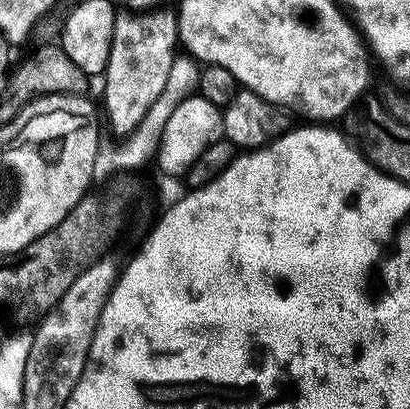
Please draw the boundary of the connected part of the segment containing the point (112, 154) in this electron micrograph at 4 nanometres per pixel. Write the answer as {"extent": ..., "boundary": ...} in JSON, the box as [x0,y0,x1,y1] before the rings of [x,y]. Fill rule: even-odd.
{"extent":[93,55,201,183],"boundary":[[[188,55],[175,56],[172,70],[168,75],[165,89],[157,97],[156,103],[145,113],[144,119],[138,124],[137,129],[127,134],[120,145],[100,145],[97,149],[96,160],[93,164],[93,182],[101,183],[110,176],[115,176],[117,171],[130,171],[132,167],[138,167],[157,154],[159,143],[162,141],[164,124],[168,123],[169,116],[175,111],[175,107],[184,98],[191,96],[192,90],[198,86],[198,77],[201,73],[199,64]]]}

